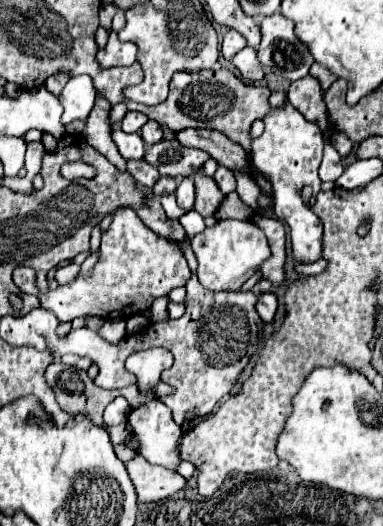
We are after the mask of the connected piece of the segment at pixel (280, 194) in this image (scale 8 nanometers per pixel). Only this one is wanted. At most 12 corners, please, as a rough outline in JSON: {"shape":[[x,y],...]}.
{"shape":[[286,92],[270,94],[256,168],[298,262],[320,258],[322,222],[320,192],[322,130]]}

